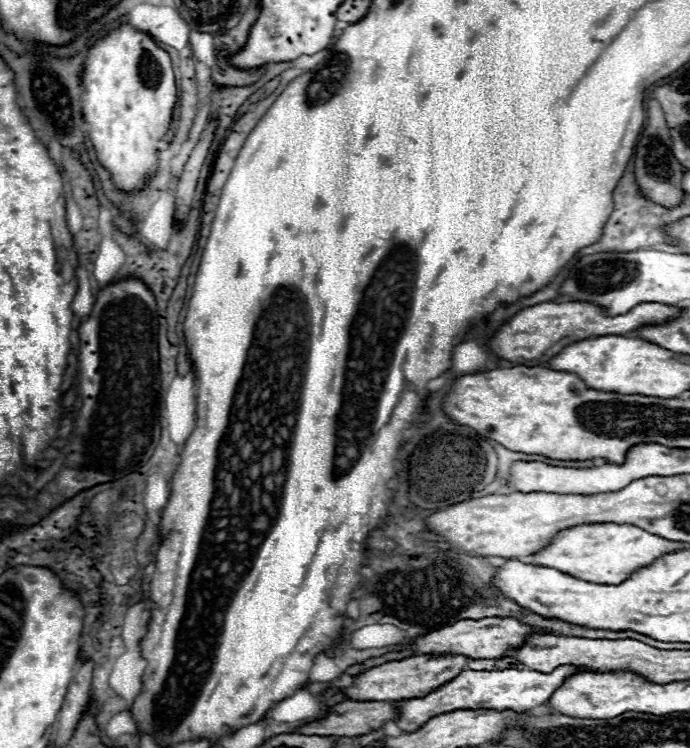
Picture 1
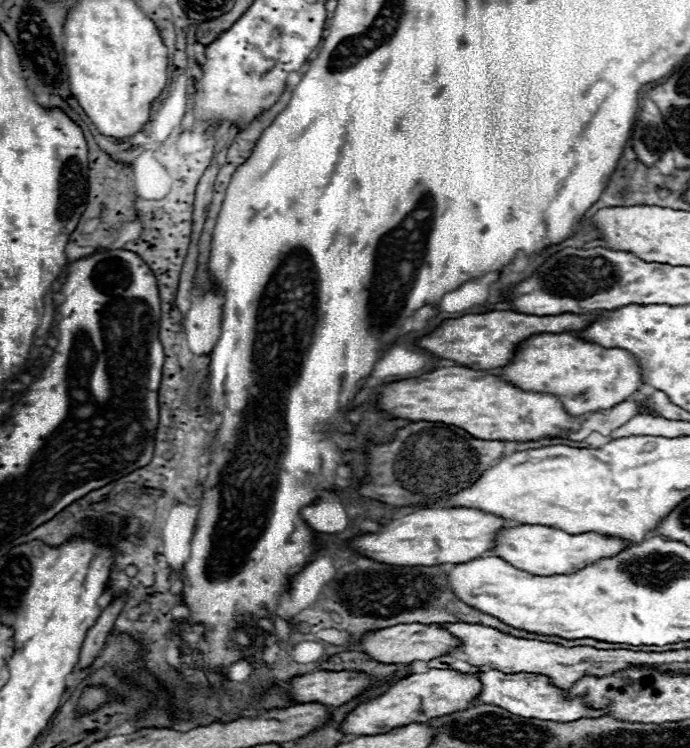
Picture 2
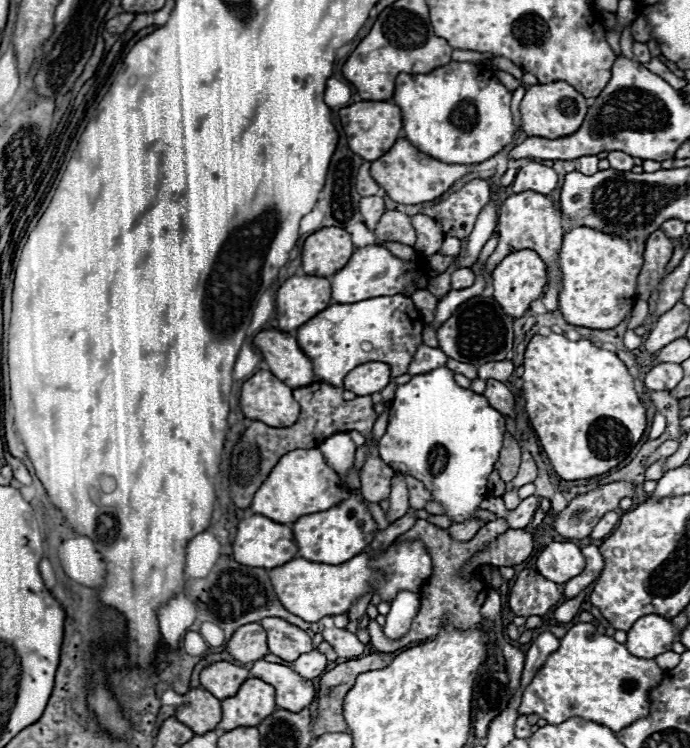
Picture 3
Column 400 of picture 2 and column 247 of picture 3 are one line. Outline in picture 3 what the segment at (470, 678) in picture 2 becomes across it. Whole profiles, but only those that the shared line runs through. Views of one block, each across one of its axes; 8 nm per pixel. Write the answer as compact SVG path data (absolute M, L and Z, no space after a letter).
M248 678L240 690L222 700L222 720L218 728L234 730L234 726L258 726L276 710L274 688L258 678Z

